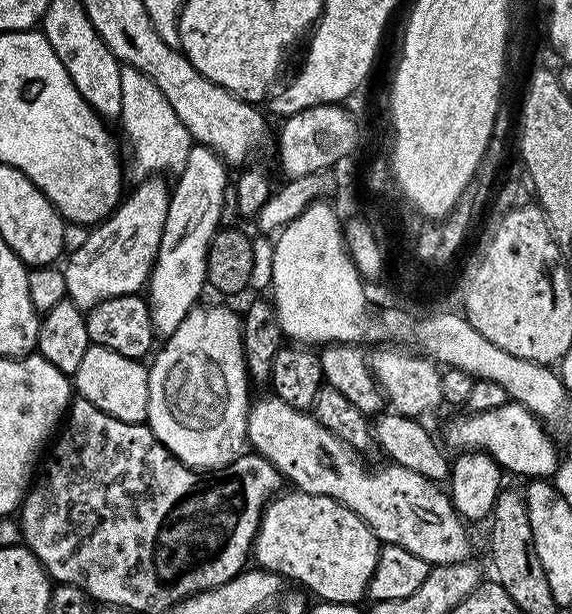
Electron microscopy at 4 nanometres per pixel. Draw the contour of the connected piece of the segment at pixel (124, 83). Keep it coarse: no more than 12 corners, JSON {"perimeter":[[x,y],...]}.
{"perimeter":[[137,69],[121,73],[120,124],[138,178],[185,167],[193,140]]}

